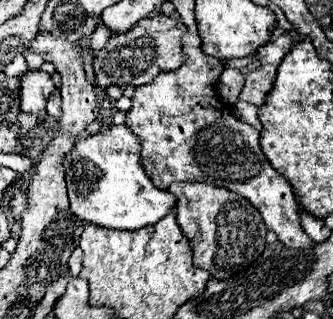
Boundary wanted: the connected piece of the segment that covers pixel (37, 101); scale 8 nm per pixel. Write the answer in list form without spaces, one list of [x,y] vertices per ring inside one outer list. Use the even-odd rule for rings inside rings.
[[[37,70],[21,76],[21,110],[27,114],[35,114],[37,118],[45,118],[45,104],[51,92],[55,90],[49,74]]]

